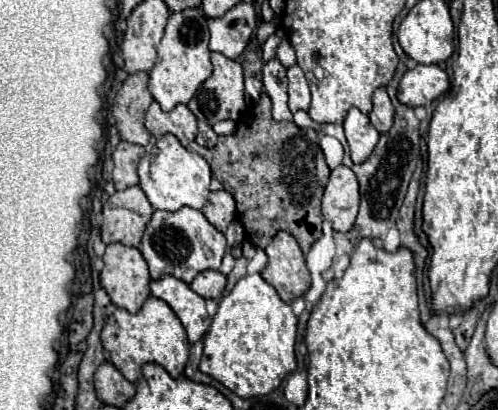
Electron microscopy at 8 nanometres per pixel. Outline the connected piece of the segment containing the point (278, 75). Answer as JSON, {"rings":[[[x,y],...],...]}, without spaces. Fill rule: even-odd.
{"rings":[[[277,58],[267,62],[261,70],[263,88],[273,102],[273,118],[277,122],[293,120],[293,114],[287,108],[287,76],[285,74],[287,74],[287,68]]]}

